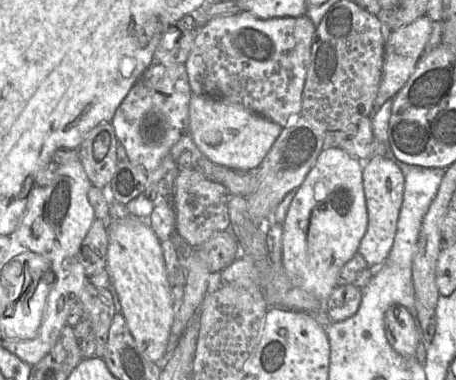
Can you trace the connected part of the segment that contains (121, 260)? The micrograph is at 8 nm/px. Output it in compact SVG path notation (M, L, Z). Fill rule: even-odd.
M130 215L112 219L106 229L105 270L118 295L121 313L139 350L148 360L156 362L165 353L175 316L175 301L167 279L161 241L149 226L148 218Z

